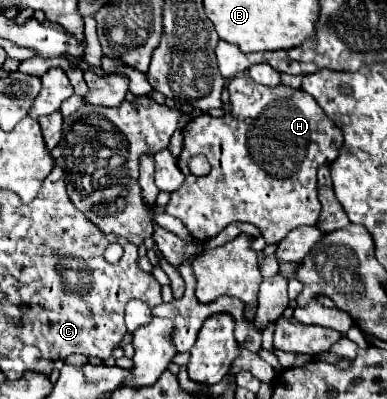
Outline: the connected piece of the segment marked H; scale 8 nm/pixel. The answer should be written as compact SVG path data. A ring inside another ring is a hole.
M246 73L230 79L227 89L230 94L230 111L224 117L198 115L184 127L184 147L178 157L178 167L184 173L184 183L176 189L164 207L168 215L180 219L190 235L198 241L208 241L216 237L224 227L234 221L250 223L258 227L260 235L268 245L280 243L286 233L296 227L316 225L320 213L320 201L316 191L316 171L320 165L332 163L338 157L342 145L342 131L322 113L316 99L300 89L286 85L264 87L252 81ZM192 155L206 155L210 163L210 173L204 177L194 177L188 171L188 159Z

